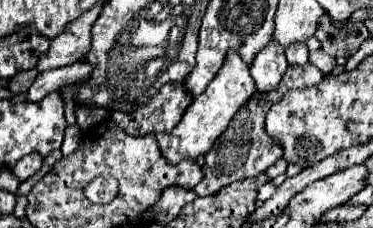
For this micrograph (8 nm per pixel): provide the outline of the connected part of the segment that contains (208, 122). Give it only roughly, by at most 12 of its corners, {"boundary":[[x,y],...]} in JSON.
{"boundary":[[230,52],[176,130],[162,158],[196,160],[254,96],[250,66]]}

